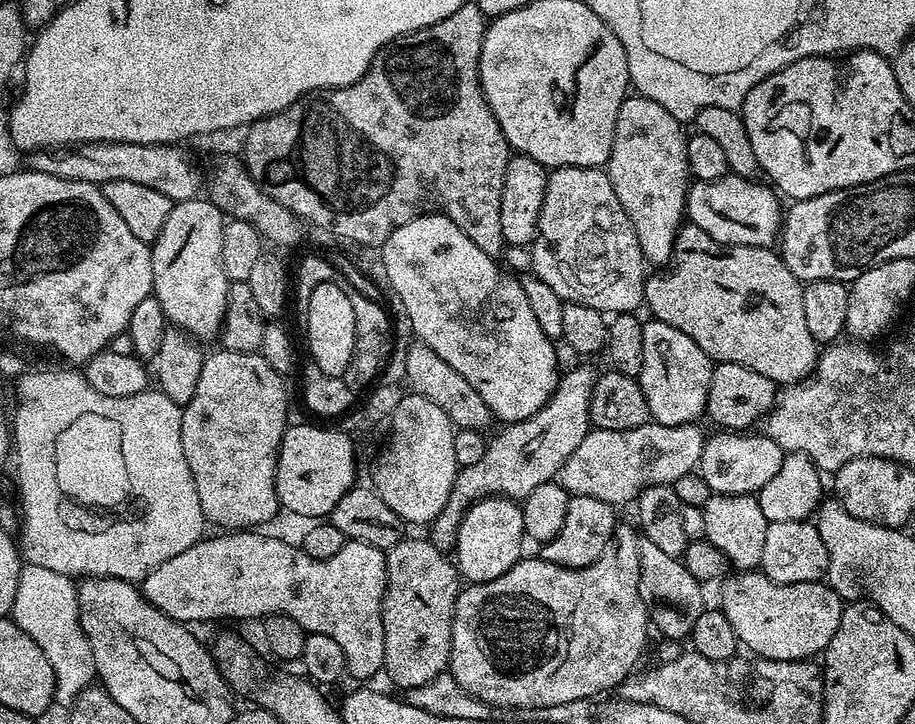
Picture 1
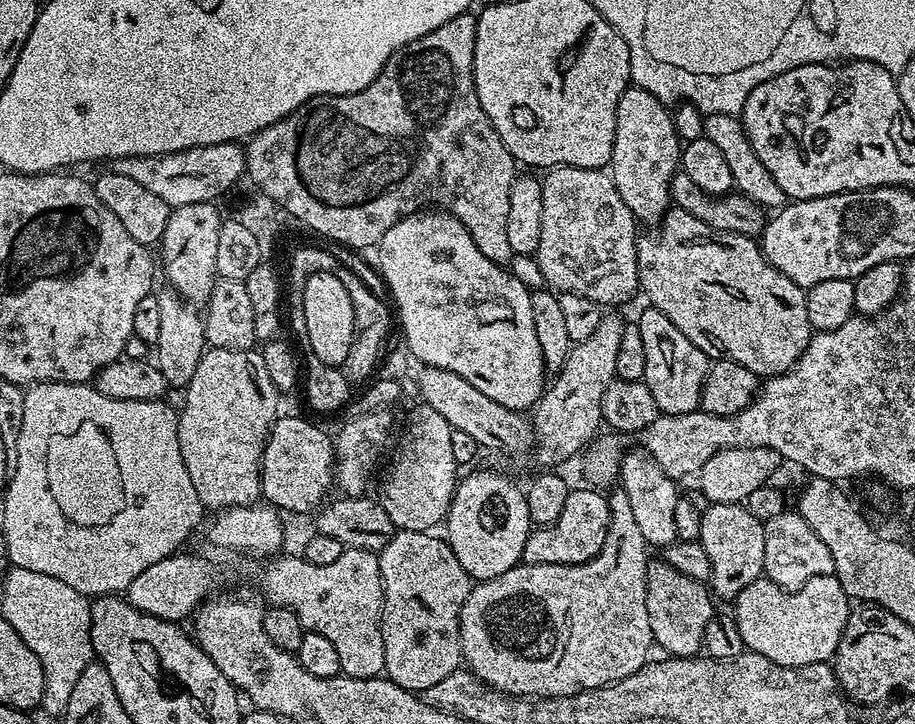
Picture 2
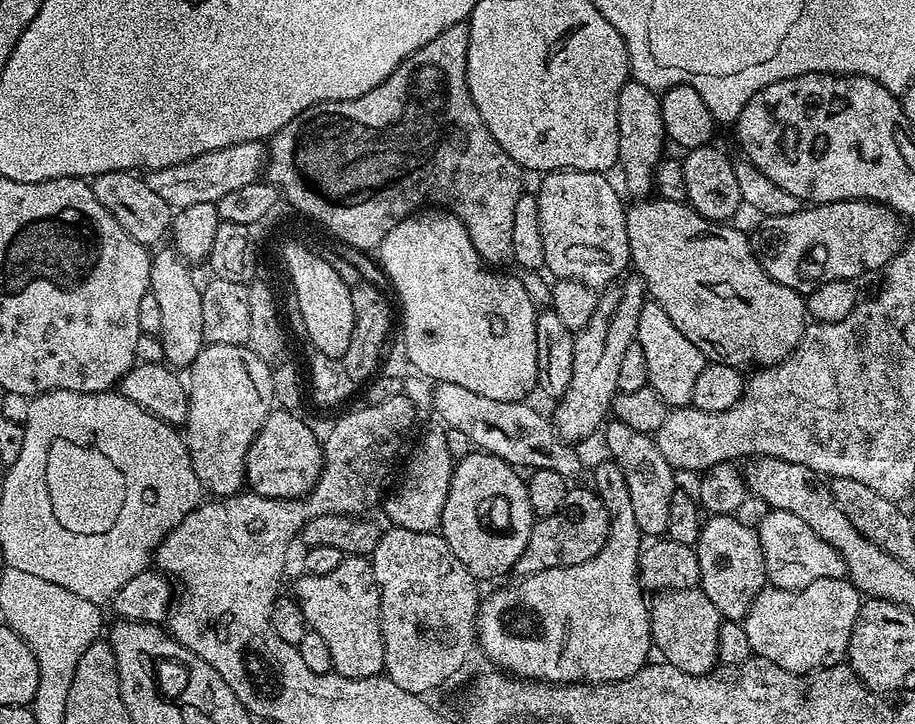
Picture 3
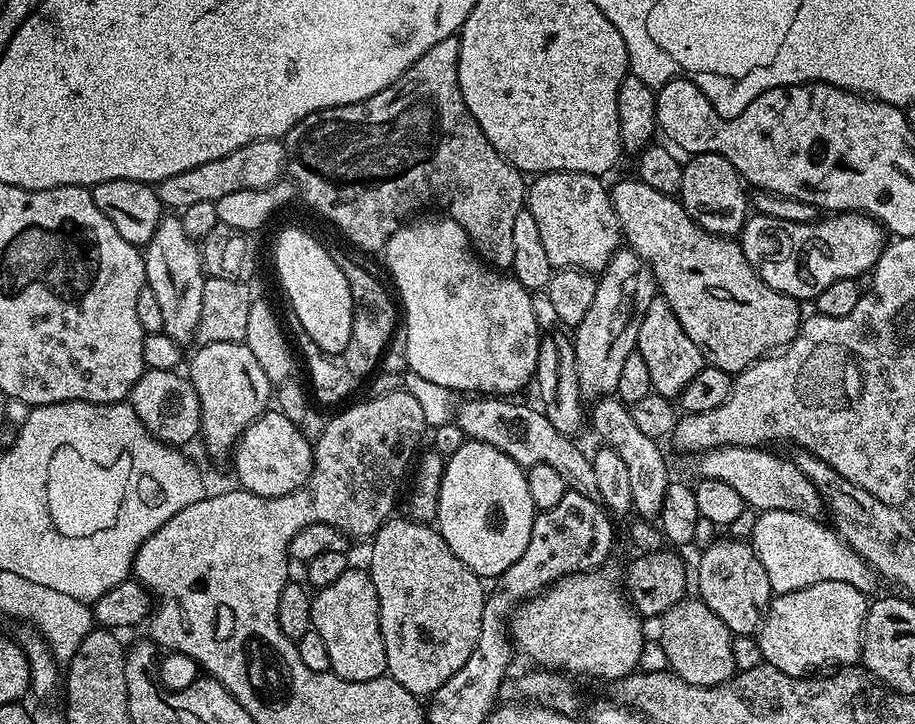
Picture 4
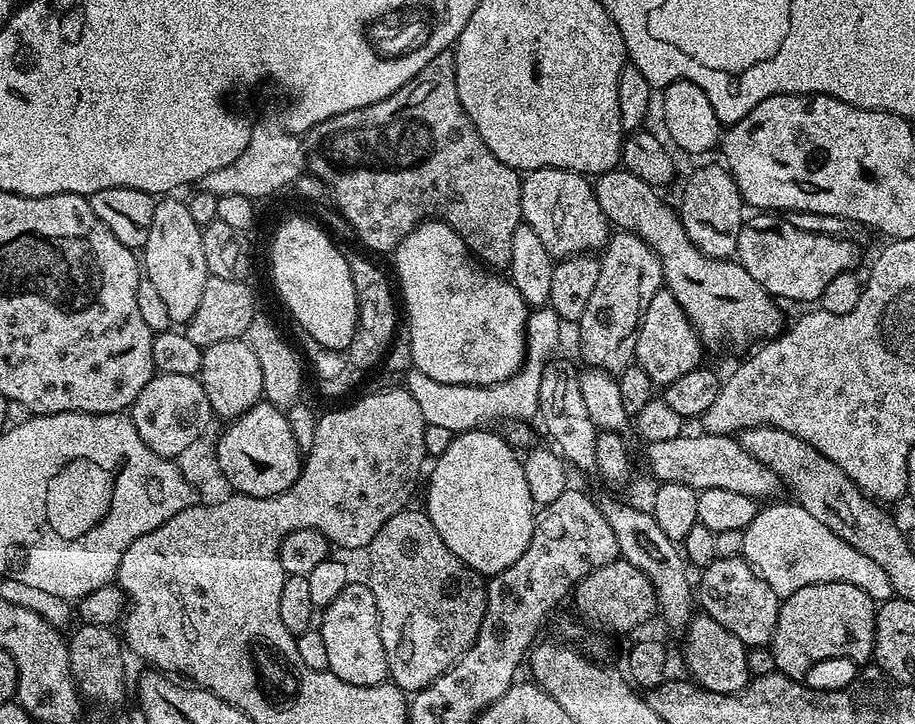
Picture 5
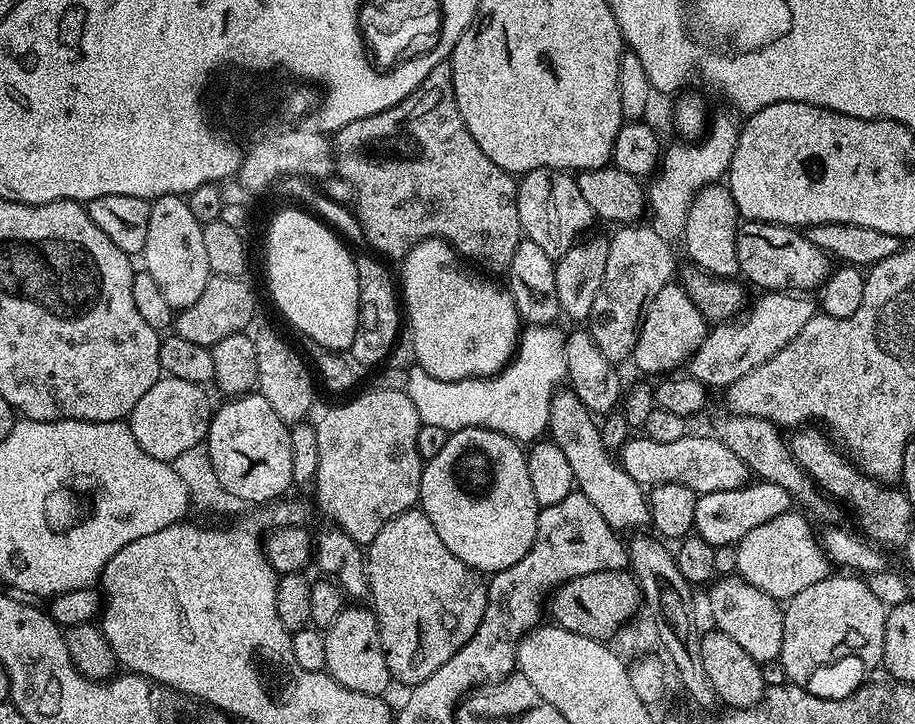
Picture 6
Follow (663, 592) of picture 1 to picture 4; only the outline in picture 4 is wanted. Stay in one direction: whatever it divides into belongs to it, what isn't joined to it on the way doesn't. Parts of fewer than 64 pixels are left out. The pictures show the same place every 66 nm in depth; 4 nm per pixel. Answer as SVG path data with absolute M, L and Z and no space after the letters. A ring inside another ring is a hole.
M685 598L667 608L659 617L661 632L658 642L666 650L668 666L676 675L694 686L718 686L736 675L736 659L732 649L732 631L699 598Z

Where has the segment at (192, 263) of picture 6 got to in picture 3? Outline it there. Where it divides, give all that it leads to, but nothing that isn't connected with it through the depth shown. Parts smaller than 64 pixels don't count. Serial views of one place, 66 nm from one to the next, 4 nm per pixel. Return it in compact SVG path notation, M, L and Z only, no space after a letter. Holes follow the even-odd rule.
M161 247L161 252L152 256L150 291L158 302L162 317L158 339L164 351L163 359L173 369L186 370L206 346L202 334L202 288L199 283L196 285L196 280L188 269L191 268L189 261L175 247L167 247Z

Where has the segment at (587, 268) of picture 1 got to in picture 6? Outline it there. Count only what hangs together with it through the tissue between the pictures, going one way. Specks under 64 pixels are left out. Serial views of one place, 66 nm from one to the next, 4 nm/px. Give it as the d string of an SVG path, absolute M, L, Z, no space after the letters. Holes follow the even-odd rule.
M539 168L523 173L518 180L516 201L521 233L538 242L538 246L553 258L566 254L566 250L573 248L594 223L590 206L586 206L586 198L582 198L582 190L576 185L575 175L558 168Z

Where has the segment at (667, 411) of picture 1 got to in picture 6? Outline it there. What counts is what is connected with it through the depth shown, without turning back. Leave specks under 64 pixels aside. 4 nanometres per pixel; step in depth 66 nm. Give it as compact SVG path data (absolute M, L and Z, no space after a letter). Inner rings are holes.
M670 282L658 290L658 294L650 297L639 329L636 334L636 345L632 351L631 363L636 363L636 368L648 378L660 378L665 374L675 373L683 369L692 355L706 339L710 329L709 321L694 306L690 294L683 286L676 282Z

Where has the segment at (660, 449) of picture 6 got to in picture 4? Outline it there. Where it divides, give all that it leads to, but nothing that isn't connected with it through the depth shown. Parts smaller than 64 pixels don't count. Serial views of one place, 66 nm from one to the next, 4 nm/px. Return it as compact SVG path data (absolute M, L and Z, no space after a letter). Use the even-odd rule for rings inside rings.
M722 446L699 453L697 460L700 460L696 464L697 470L700 471L700 480L717 480L734 486L734 490L738 490L738 494L744 499L745 505L755 508L757 513L790 510L803 512L806 516L821 515L822 501L814 482L810 482L810 478L802 474L802 470L793 459L783 460L767 447Z

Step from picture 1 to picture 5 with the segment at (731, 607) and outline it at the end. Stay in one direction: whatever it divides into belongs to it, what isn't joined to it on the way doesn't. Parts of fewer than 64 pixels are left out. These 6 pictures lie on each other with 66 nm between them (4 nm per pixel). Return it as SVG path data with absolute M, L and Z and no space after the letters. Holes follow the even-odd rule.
M846 582L802 586L802 590L783 597L770 645L776 671L792 680L800 680L815 664L836 660L839 656L859 666L867 665L873 659L877 607L877 601L872 600L870 594Z

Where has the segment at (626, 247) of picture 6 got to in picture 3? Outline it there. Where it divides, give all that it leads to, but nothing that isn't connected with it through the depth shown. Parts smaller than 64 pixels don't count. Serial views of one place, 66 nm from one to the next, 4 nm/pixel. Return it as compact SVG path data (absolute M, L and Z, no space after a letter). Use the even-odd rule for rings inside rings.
M635 274L625 275L616 283L608 285L594 310L594 318L590 318L582 331L575 333L570 386L566 386L566 394L555 401L554 425L561 440L577 442L576 440L584 440L595 432L597 435L609 419L612 400L617 393L618 369L622 367L626 346L635 341L638 314L644 303L644 281Z

